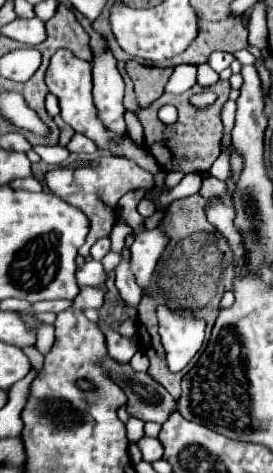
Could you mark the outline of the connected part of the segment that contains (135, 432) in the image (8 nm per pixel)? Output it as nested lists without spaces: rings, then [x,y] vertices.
[[[130,419],[126,425],[126,431],[128,431],[128,439],[136,443],[140,437],[144,437],[144,423],[138,419]]]

